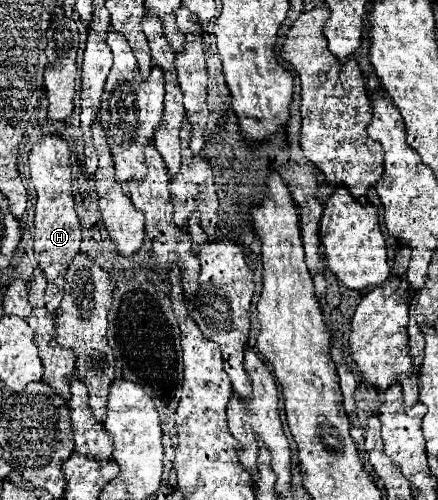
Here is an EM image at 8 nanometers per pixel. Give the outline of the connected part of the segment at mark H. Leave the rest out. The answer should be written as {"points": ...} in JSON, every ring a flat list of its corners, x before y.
{"points":[[44,135,28,155,30,177,38,193,36,217,34,217,34,253,38,265,48,279,48,289,56,291,64,283,66,267,70,259,80,251,80,219,74,209,74,191,72,191,72,171,70,171,70,149,60,135]]}

